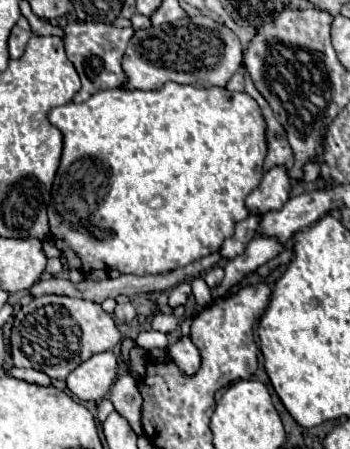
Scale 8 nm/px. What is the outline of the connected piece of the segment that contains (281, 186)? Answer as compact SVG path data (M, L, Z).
M284 167L270 169L260 185L246 197L246 209L252 215L264 215L268 211L278 211L290 197L290 177Z

